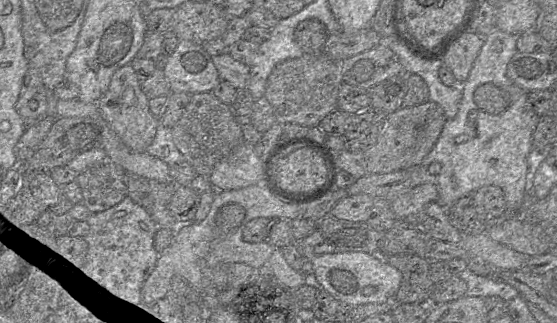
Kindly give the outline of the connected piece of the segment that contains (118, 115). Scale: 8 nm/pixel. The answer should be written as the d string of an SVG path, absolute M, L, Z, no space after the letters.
M126 64L114 72L107 91L97 103L104 120L121 141L135 152L146 152L160 124L159 119L150 112L148 102L135 71L130 64Z

